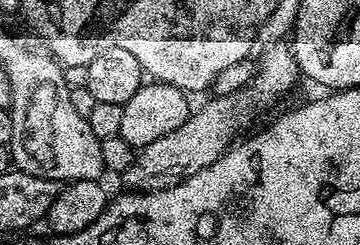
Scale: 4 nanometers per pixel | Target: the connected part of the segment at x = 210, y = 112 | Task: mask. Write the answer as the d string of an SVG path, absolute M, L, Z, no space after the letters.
M279 42L265 45L261 51L262 64L260 60L260 67L248 85L249 91L210 98L203 108L195 107L191 111L188 122L184 122L180 130L172 130L172 134L164 134L164 138L156 138L156 142L137 149L132 166L128 166L124 174L127 189L159 192L181 184L192 174L204 170L204 166L212 166L212 162L219 160L235 143L234 135L249 122L250 115L257 110L258 104L270 104L273 100L280 99L285 92L293 90L294 83L300 80L293 47L289 43Z

